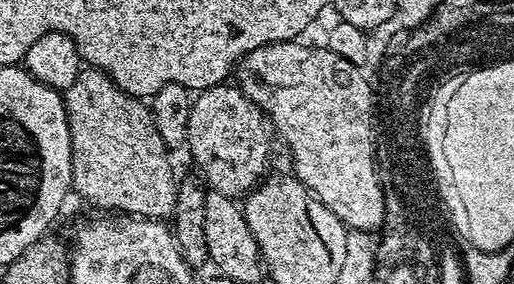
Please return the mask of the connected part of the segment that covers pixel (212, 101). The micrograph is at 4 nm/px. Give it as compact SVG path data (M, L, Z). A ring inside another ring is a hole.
M234 83L213 85L211 89L201 90L193 98L194 106L188 115L188 135L185 148L190 149L190 157L198 164L197 172L204 178L211 190L225 197L245 198L267 176L266 164L270 161L270 137L266 114L242 94L242 90Z

